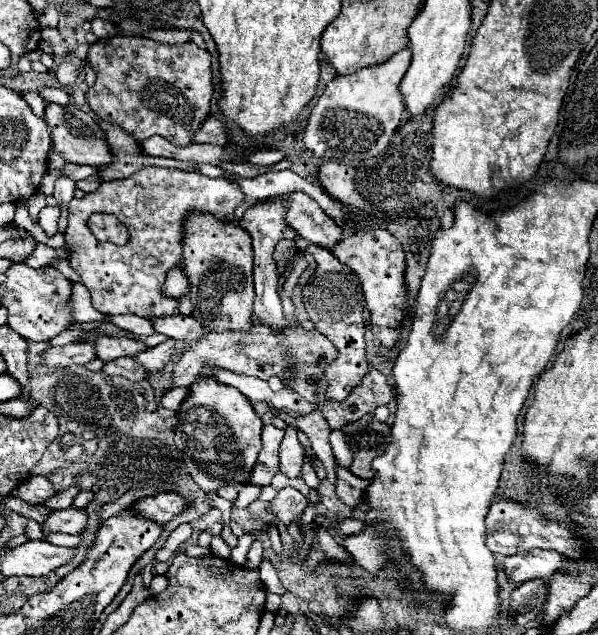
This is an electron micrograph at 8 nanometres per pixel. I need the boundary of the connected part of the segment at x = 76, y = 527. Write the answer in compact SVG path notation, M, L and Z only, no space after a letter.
M66 508L66 510L54 510L50 514L50 520L42 524L44 536L48 534L80 534L86 526L86 512L76 510L76 508Z

